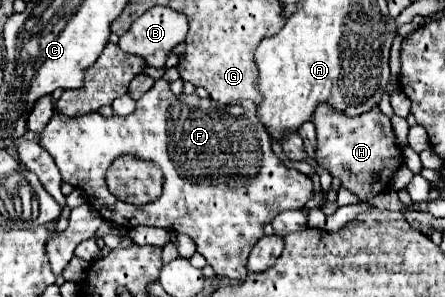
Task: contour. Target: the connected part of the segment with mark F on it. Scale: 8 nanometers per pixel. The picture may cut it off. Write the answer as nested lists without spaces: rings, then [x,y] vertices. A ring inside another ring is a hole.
[[[158,79],[154,87],[138,99],[136,111],[128,117],[100,117],[100,113],[86,113],[78,117],[64,117],[62,113],[54,115],[40,135],[40,145],[54,157],[62,173],[62,181],[82,189],[102,219],[126,231],[138,225],[148,225],[186,233],[196,243],[196,251],[208,261],[218,277],[238,281],[244,281],[248,275],[246,259],[256,241],[264,237],[264,225],[286,209],[302,209],[312,195],[312,181],[296,169],[284,167],[274,155],[270,137],[258,121],[256,105],[252,101],[242,101],[232,107],[192,95],[192,105],[184,105],[182,97],[176,97],[164,79]],[[126,153],[152,161],[164,171],[164,193],[154,203],[140,207],[128,205],[106,189],[104,175],[110,163]]]

